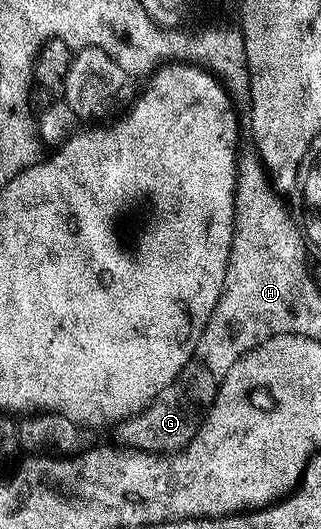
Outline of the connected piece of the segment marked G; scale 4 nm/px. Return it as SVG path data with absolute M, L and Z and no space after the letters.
M190 362L158 394L155 400L148 405L144 411L132 417L130 427L132 427L131 447L141 454L153 454L152 452L168 452L167 454L179 454L188 447L194 438L194 434L204 423L204 417L212 409L212 404L216 400L216 389L218 380L206 370L199 362Z

